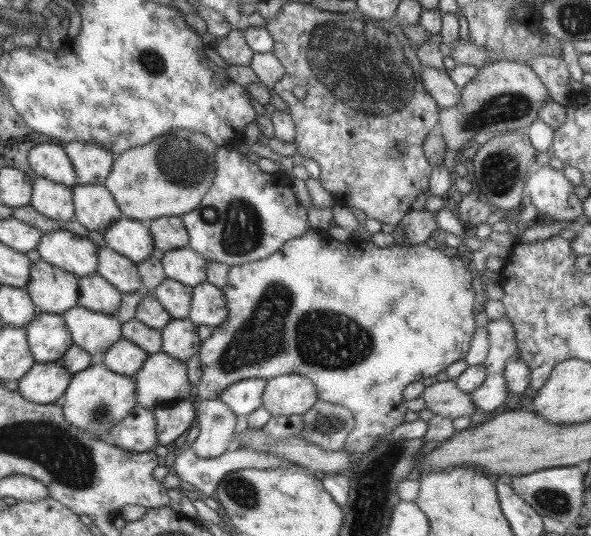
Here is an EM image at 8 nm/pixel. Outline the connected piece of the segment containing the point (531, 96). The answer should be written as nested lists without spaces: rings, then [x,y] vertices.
[[[497,60],[482,66],[464,87],[459,104],[439,110],[437,131],[446,145],[444,168],[453,173],[460,151],[479,132],[502,133],[525,130],[537,118],[537,111],[549,99],[547,89],[527,64]]]

